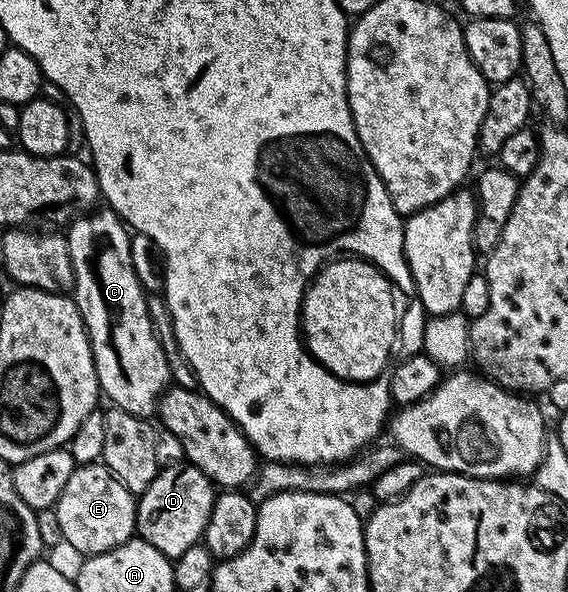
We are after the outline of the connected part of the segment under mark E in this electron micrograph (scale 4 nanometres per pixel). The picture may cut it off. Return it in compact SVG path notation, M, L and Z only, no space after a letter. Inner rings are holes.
M94 463L92 465L77 465L73 470L71 479L67 479L67 487L63 487L63 495L59 495L55 510L59 519L59 527L62 528L64 544L69 544L75 552L80 555L92 555L94 553L102 553L103 551L111 551L115 547L119 547L123 543L127 543L134 536L137 527L137 503L134 494L127 491L127 487L123 487L123 483L119 483L119 479L113 477L113 472L105 466L104 463Z

